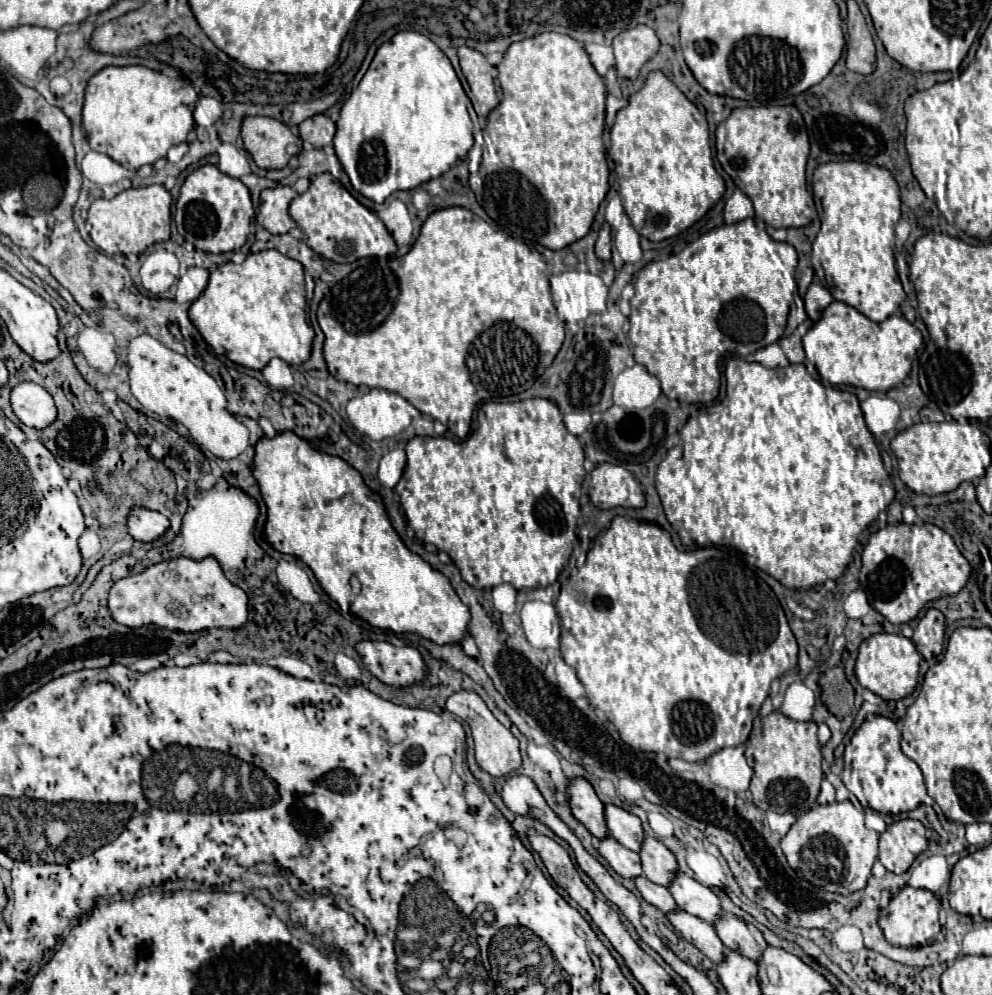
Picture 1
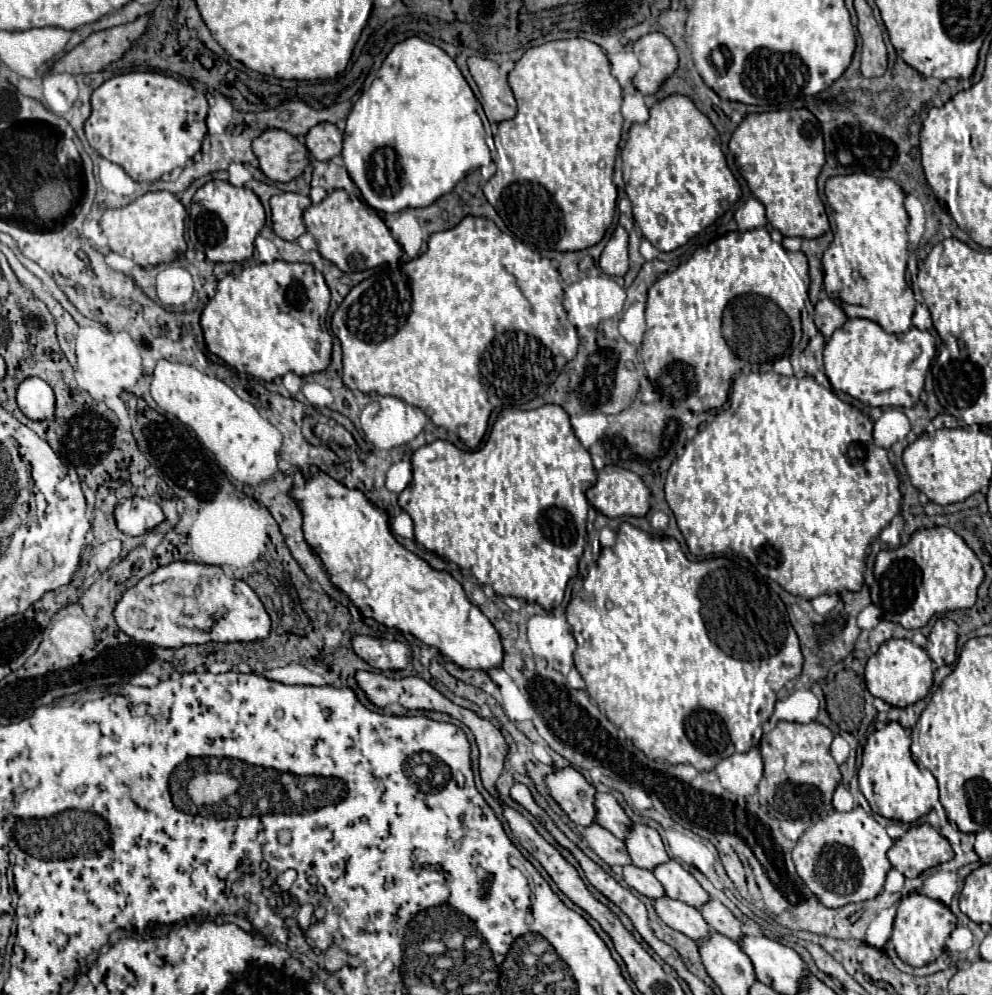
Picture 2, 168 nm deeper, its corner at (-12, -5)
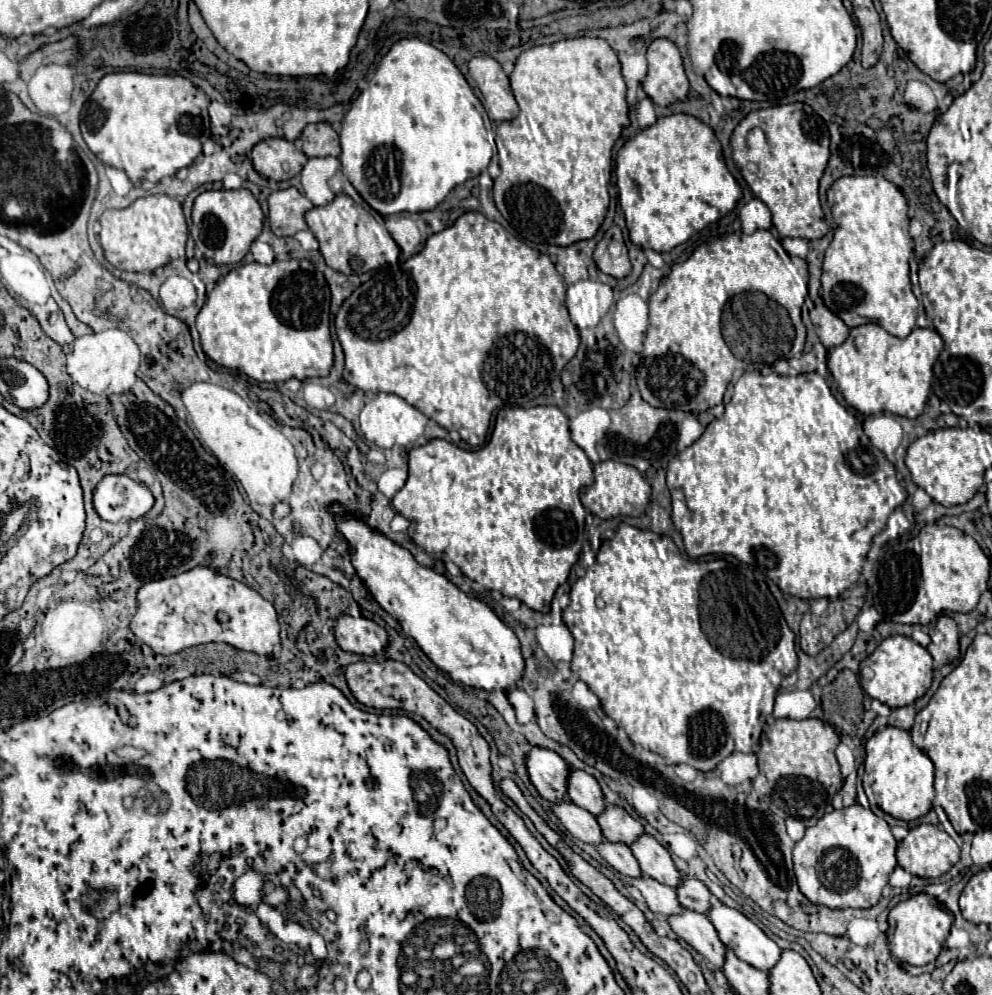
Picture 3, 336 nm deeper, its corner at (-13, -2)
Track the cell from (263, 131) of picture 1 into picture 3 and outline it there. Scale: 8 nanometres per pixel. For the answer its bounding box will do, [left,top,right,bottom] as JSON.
[253,139,307,181]

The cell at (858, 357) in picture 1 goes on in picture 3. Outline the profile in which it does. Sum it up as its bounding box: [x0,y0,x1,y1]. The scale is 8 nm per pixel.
[829,323,943,419]

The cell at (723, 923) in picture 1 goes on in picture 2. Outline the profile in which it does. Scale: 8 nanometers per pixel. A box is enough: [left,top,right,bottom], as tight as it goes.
[700,900,744,942]

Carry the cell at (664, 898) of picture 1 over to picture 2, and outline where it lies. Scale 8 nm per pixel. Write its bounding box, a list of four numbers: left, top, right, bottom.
[624,866,666,900]

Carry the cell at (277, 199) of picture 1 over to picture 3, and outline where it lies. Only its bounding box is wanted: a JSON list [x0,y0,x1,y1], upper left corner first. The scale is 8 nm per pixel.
[269,187,313,235]

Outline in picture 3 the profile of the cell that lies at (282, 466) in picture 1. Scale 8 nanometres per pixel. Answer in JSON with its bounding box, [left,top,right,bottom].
[333,505,525,691]

